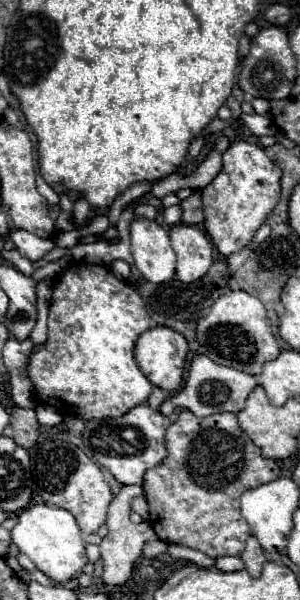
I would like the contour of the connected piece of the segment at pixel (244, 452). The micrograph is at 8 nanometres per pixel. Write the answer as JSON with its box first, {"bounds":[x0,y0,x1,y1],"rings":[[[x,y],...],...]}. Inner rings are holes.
{"bounds":[144,410,280,558],"rings":[[[182,410],[178,420],[166,430],[166,450],[168,456],[156,468],[150,468],[144,476],[144,494],[150,506],[150,522],[158,538],[164,542],[196,548],[210,558],[240,556],[252,530],[240,516],[238,498],[248,488],[276,480],[280,476],[278,464],[274,460],[262,458],[260,448],[248,438],[244,430],[240,430],[236,416],[230,412],[198,418],[188,410]]]}

